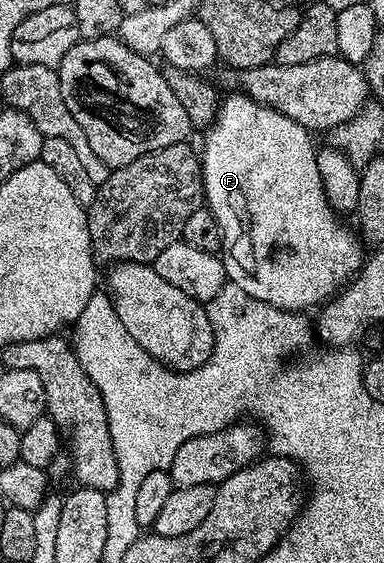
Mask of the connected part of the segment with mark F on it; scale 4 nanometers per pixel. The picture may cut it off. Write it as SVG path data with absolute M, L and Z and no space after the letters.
M235 93L236 95L224 95L220 110L217 114L216 120L212 123L212 126L207 128L203 132L204 135L204 151L199 152L200 157L200 166L204 168L204 203L206 204L209 211L212 212L212 216L214 217L214 221L218 221L218 225L220 226L220 245L222 248L222 262L224 265L224 273L228 283L233 283L234 285L238 285L238 289L242 289L246 293L250 293L250 297L254 297L258 301L262 301L263 303L269 303L270 305L274 305L278 309L282 309L283 311L294 311L299 312L301 309L308 309L304 307L313 307L313 309L319 308L321 305L329 302L355 276L356 272L360 270L364 265L364 260L366 258L366 247L362 242L361 236L357 234L355 230L352 231L348 227L343 227L340 224L341 216L337 214L337 212L333 211L332 206L330 205L330 201L326 197L326 193L324 192L324 186L322 185L322 181L320 180L320 174L318 173L318 161L316 160L316 152L317 148L315 146L312 147L312 139L313 136L310 134L308 130L306 130L302 125L298 125L298 121L290 121L290 117L286 117L282 113L278 113L273 107L266 107L263 103L255 103L254 100L246 94L243 93Z

